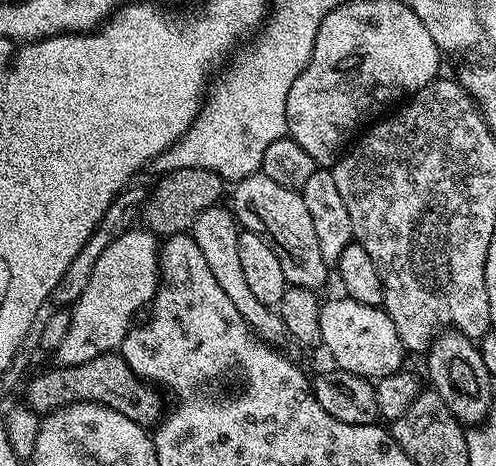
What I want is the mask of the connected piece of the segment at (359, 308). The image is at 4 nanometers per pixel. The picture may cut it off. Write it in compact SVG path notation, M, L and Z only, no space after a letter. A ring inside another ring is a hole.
M339 296L333 302L325 301L320 308L320 340L323 349L328 349L328 354L333 358L335 365L339 369L357 374L369 380L379 380L388 374L397 373L406 357L404 346L400 342L400 337L396 331L395 324L390 320L390 316L379 306L367 306L358 304L358 300L347 296Z

